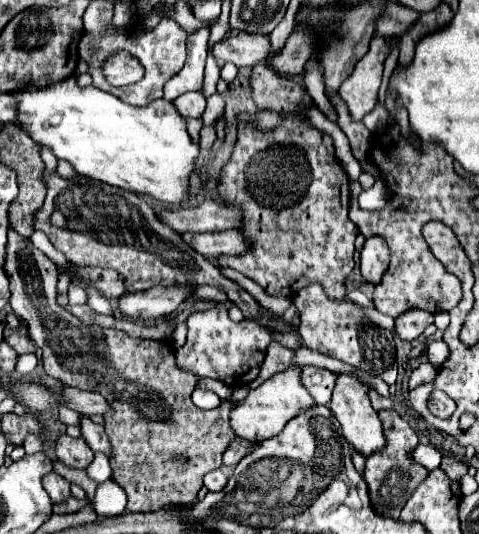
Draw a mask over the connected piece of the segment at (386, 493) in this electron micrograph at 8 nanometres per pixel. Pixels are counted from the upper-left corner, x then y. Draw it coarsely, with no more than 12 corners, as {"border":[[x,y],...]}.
{"border":[[380,410],[388,448],[366,460],[372,506],[398,518],[430,472],[410,456],[418,436]]}

